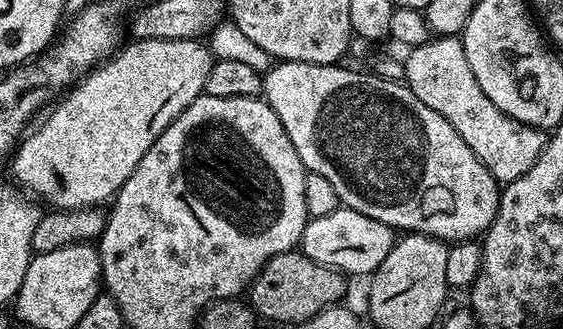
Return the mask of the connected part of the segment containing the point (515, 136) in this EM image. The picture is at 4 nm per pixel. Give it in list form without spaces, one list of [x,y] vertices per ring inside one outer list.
[[[436,36],[424,45],[414,46],[408,53],[411,54],[403,61],[405,84],[411,88],[413,95],[417,95],[417,99],[421,99],[421,103],[433,107],[453,127],[453,131],[457,131],[457,135],[461,135],[461,139],[469,143],[469,151],[473,151],[473,155],[481,159],[483,166],[495,176],[496,181],[506,183],[521,179],[521,175],[525,175],[525,171],[529,171],[529,167],[537,163],[545,144],[544,130],[511,118],[505,111],[499,110],[491,99],[483,96],[481,86],[466,59],[463,42],[458,36]]]

